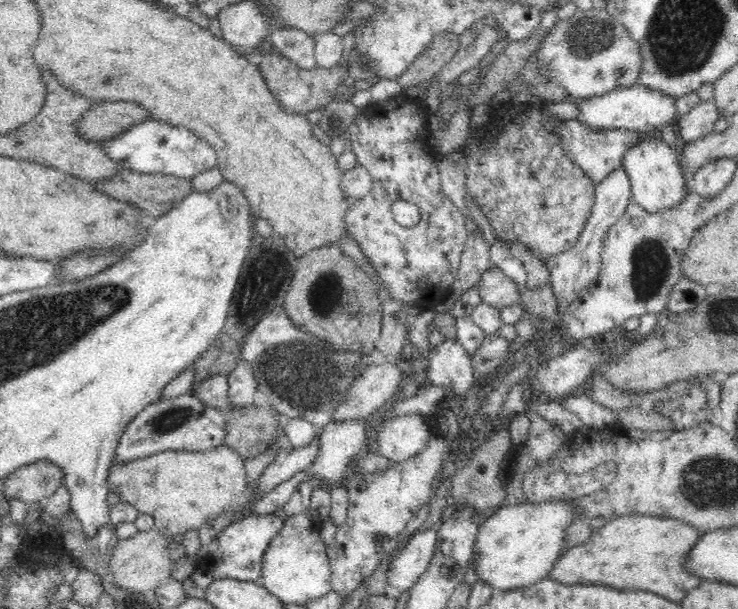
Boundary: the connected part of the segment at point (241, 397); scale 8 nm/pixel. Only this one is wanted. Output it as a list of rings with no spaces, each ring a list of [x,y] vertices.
[[[240,359],[227,377],[230,386],[230,390],[228,390],[230,408],[250,406],[254,402],[254,394],[258,390],[252,365]]]

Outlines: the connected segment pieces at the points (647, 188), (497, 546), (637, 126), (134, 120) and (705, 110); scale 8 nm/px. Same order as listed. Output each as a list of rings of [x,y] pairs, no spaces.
[[[658,134],[644,138],[630,148],[625,152],[622,161],[631,184],[631,202],[644,207],[649,213],[657,213],[680,204],[690,192],[681,164],[676,159],[676,150],[666,144]]]
[[[571,499],[500,506],[479,527],[473,564],[480,580],[497,592],[534,584],[549,576],[561,557],[566,530],[579,518]]]
[[[637,82],[626,89],[613,90],[612,92],[586,98],[576,102],[579,110],[577,119],[592,130],[634,130],[636,132],[650,132],[658,130],[660,126],[670,123],[676,114],[674,99],[667,94],[650,90],[640,86]]]
[[[104,101],[92,104],[80,117],[77,133],[86,140],[105,142],[148,118],[149,112],[137,102]]]
[[[713,98],[699,101],[696,106],[682,115],[678,122],[678,130],[684,142],[702,138],[714,133],[714,126],[720,123],[720,116]]]

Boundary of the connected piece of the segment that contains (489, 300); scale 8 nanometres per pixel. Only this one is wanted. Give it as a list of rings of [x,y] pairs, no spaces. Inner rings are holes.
[[[492,265],[489,270],[484,272],[482,280],[480,280],[480,297],[490,306],[500,310],[503,306],[511,304],[522,304],[520,300],[524,298],[524,294],[514,280],[511,280],[504,272]]]

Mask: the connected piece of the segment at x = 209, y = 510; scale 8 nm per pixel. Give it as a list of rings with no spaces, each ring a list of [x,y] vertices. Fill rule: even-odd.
[[[222,444],[204,452],[165,450],[146,458],[126,461],[111,467],[109,487],[119,498],[154,517],[155,529],[171,540],[188,530],[199,530],[222,513],[242,515],[249,504],[258,501],[258,481],[248,486],[244,459]]]

